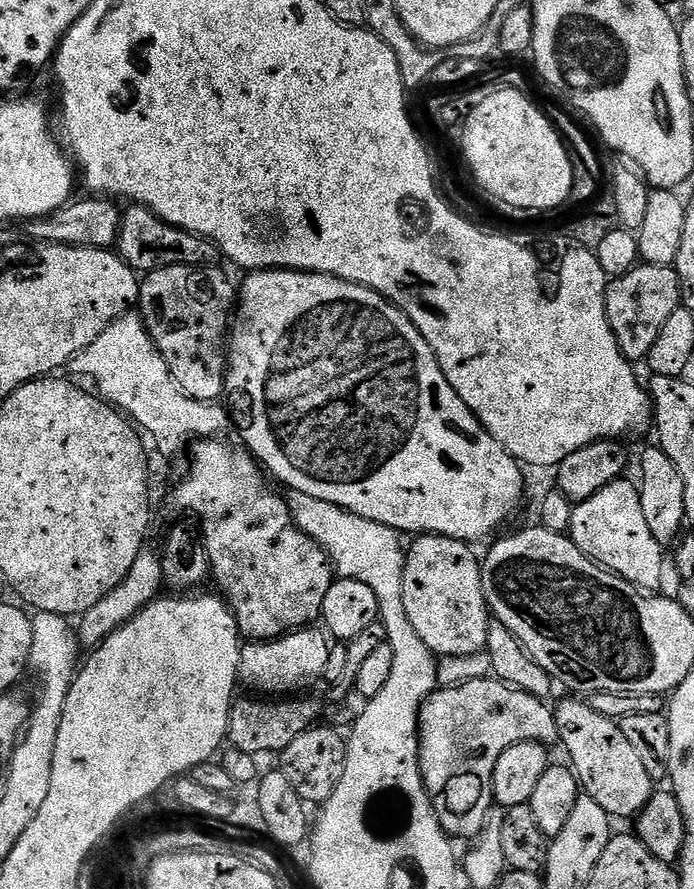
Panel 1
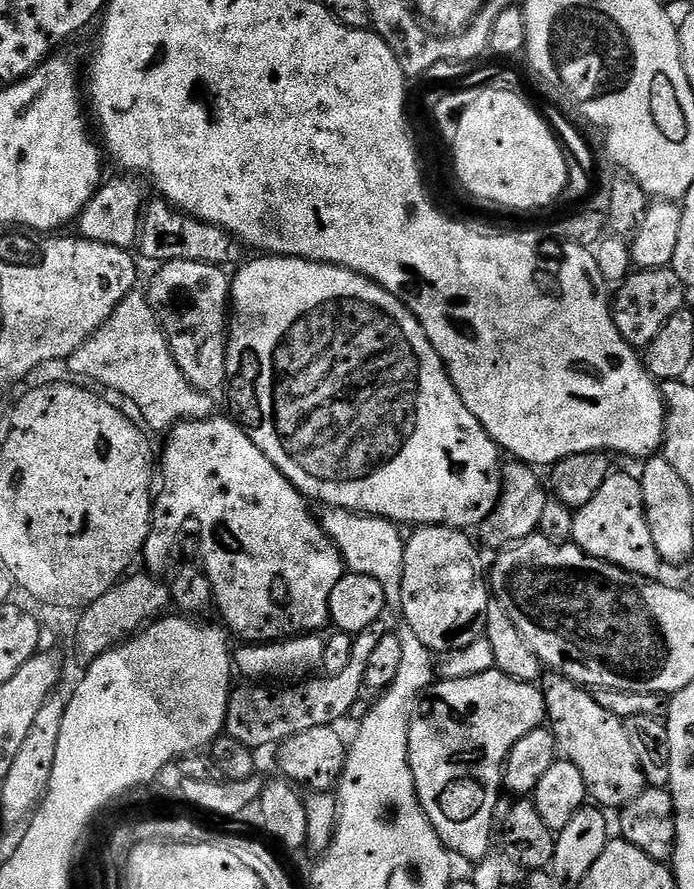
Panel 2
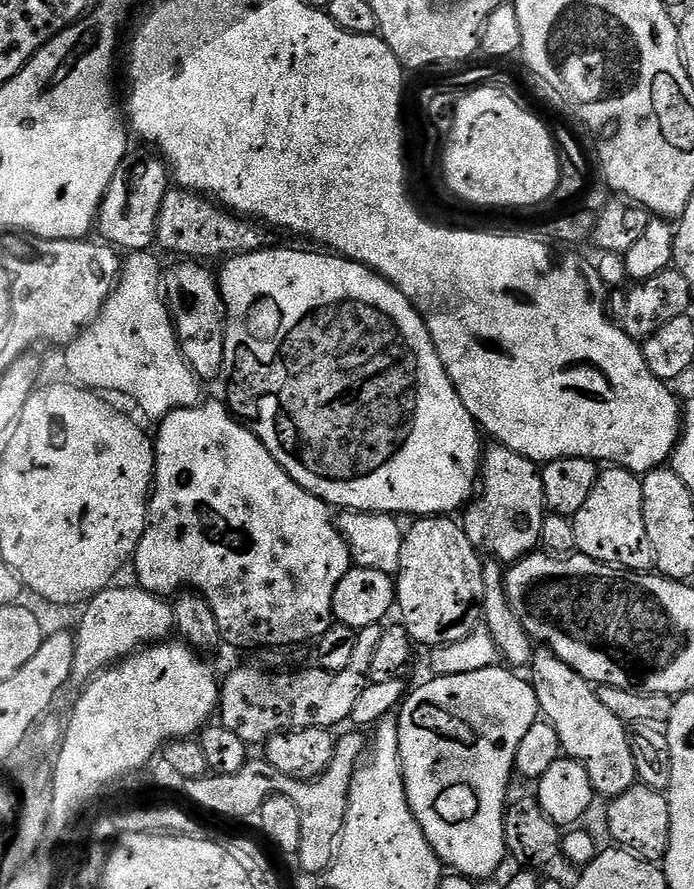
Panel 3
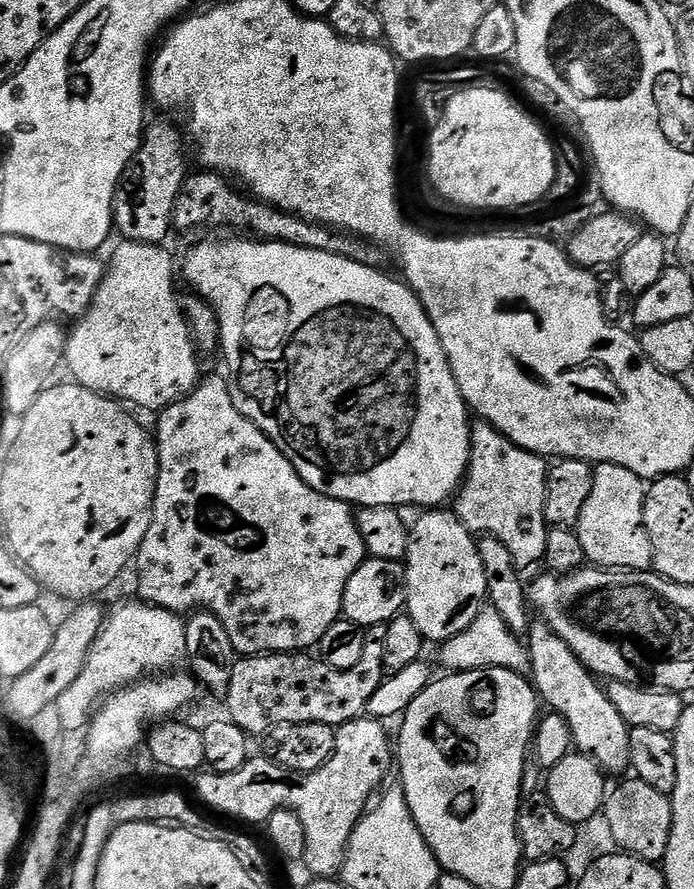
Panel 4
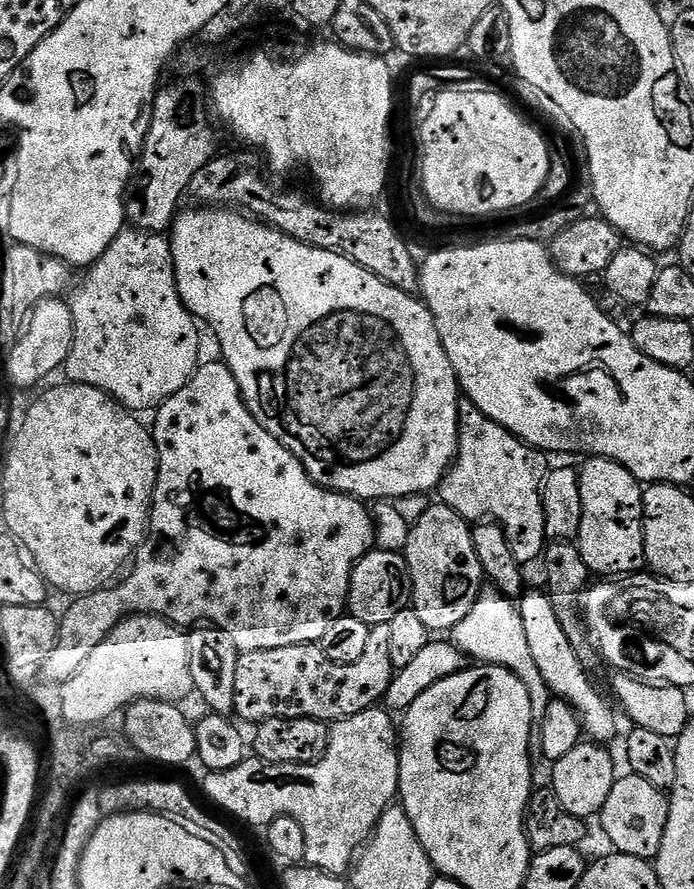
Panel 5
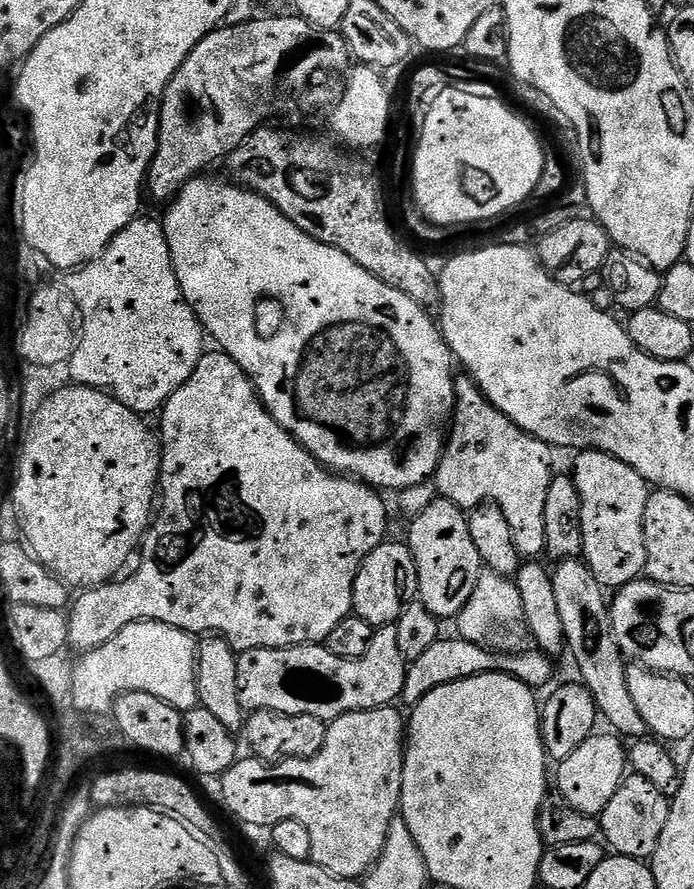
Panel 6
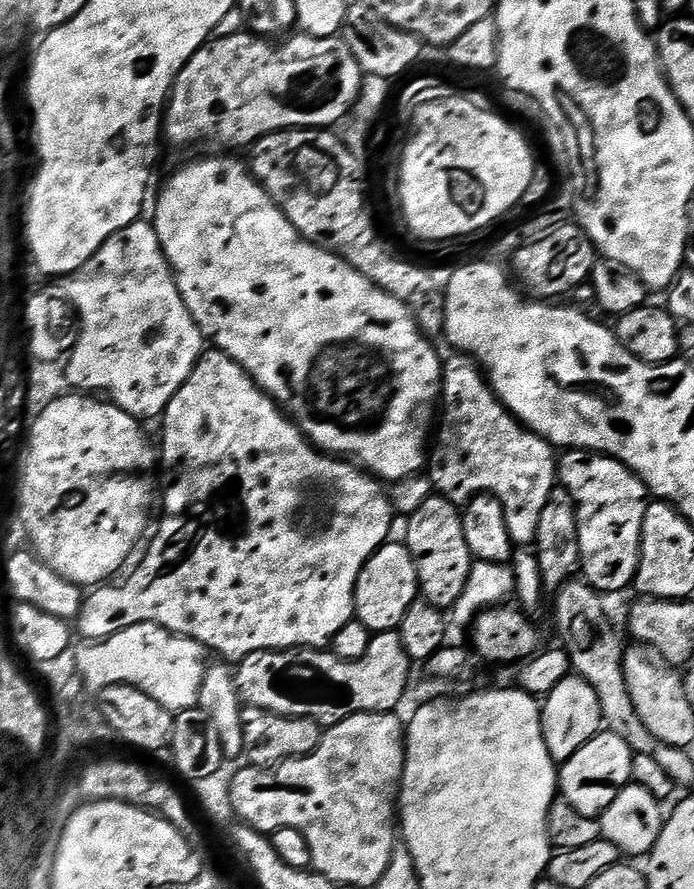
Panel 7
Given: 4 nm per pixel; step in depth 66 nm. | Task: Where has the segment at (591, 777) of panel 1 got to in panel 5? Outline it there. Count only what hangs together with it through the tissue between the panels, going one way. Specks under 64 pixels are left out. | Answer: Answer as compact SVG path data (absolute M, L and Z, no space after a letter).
M525 591L519 597L518 607L522 614L522 627L526 629L526 646L530 646L530 658L538 665L538 674L546 680L546 686L557 700L565 700L580 716L583 735L592 742L608 742L616 736L617 709L600 697L598 689L592 685L589 669L579 661L578 654L563 628L558 604L547 591Z

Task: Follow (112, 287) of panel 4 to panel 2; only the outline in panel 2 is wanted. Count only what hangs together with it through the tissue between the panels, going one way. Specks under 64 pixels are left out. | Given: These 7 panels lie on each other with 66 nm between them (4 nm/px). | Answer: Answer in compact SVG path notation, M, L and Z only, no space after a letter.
M140 290L132 291L114 310L111 318L68 357L66 367L76 376L93 380L88 381L93 385L101 384L125 396L140 411L139 419L153 433L167 433L181 420L207 420L214 412L213 397L194 387L182 374L163 327L148 305L147 295Z

